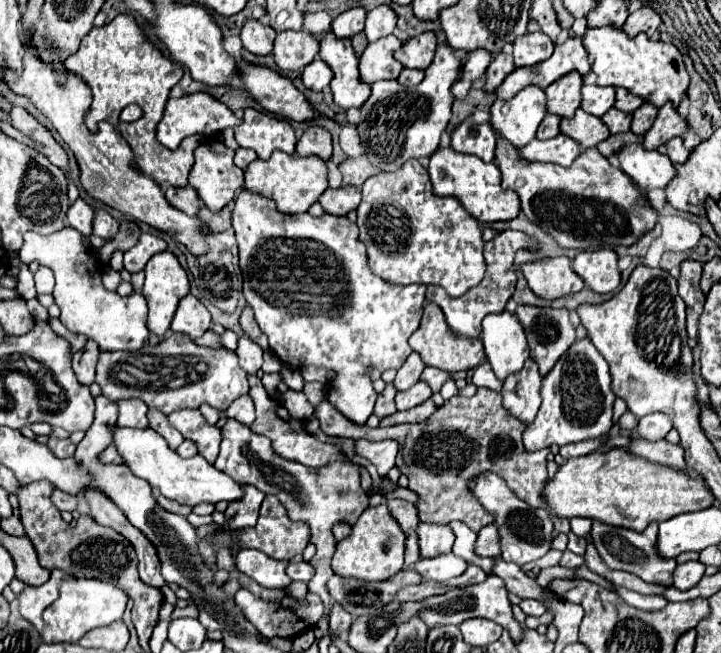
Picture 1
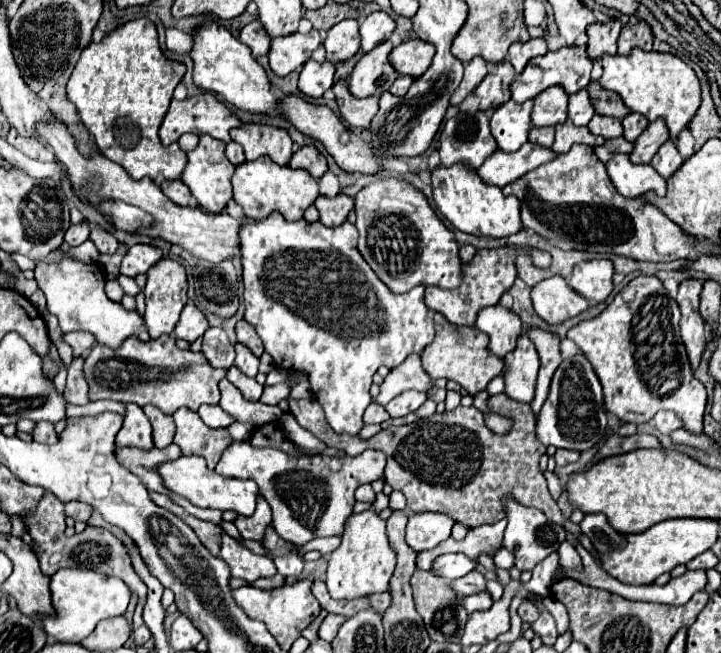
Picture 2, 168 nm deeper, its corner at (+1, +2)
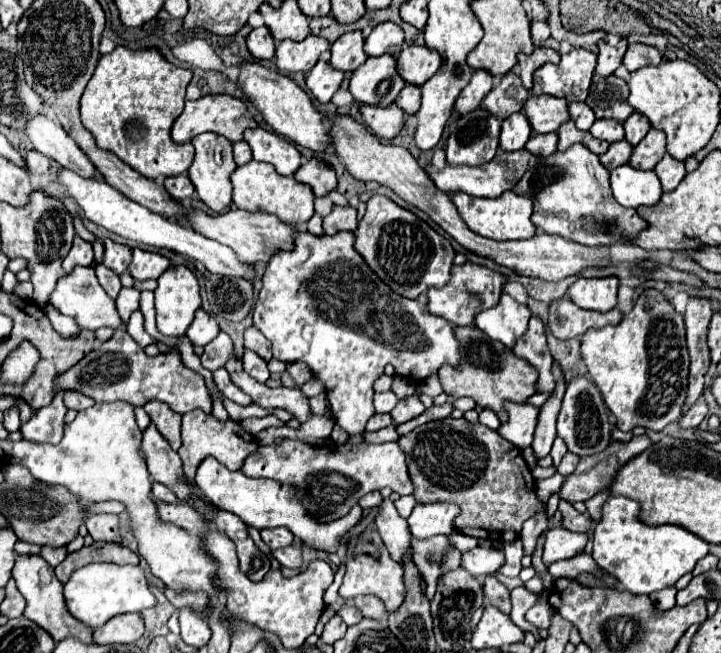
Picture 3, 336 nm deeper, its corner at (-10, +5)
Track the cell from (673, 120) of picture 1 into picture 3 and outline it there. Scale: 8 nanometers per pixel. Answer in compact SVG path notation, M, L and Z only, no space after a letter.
M651 128L639 146L633 148L629 164L635 170L653 170L655 164L665 156L665 136L663 132Z

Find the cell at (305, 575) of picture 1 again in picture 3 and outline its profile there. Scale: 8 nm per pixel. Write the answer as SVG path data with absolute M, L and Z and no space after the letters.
M287 546L287 548L279 548L279 550L273 550L271 552L273 558L281 564L281 566L287 566L287 568L295 568L299 570L301 568L301 550L295 548L295 546Z

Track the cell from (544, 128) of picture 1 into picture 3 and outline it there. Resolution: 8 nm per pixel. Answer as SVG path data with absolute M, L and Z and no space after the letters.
M533 134L525 144L527 152L535 152L535 156L545 158L557 150L557 134Z

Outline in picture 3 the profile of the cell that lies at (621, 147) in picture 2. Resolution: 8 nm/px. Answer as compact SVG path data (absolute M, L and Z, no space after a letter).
M621 140L621 142L617 142L617 144L611 144L609 150L607 150L603 156L599 156L599 158L601 158L601 164L611 172L613 168L623 166L623 164L629 162L631 150L633 150L633 146L631 146L629 142L625 142L625 140Z

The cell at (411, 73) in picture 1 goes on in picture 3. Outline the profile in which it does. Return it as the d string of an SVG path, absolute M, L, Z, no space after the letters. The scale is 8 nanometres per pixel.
M407 84L407 86L399 92L395 104L397 104L405 114L415 114L415 112L419 110L419 104L421 104L421 88Z

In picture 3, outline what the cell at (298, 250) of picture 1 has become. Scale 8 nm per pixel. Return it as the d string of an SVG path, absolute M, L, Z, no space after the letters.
M297 232L295 248L291 252L277 252L263 274L263 288L253 310L253 326L271 342L273 358L281 362L305 362L313 376L325 384L329 408L335 422L349 434L363 434L373 410L373 382L383 374L383 368L391 364L395 374L411 382L423 382L427 376L437 374L441 366L459 368L461 354L453 326L427 312L425 294L417 300L395 296L387 284L383 284L365 260L353 248L355 236L351 232L339 232L337 236L311 236L309 232Z

